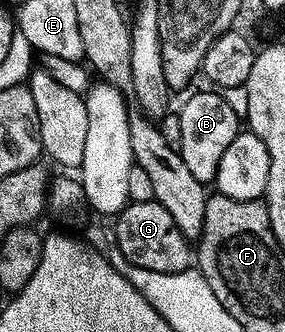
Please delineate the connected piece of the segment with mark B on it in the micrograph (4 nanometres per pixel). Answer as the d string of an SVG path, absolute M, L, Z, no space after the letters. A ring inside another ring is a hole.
M211 93L215 94L195 94L184 104L183 111L179 114L179 142L177 138L178 149L182 153L185 164L189 167L189 172L193 172L193 176L197 176L197 180L204 184L214 183L221 168L221 160L225 160L225 152L229 152L229 144L233 144L233 140L237 140L237 136L241 133L240 111L238 114L238 112L223 99L226 97L224 97L222 93Z

